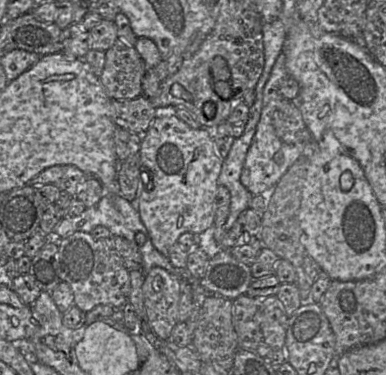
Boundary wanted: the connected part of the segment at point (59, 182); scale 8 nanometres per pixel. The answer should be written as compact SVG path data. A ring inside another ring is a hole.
M55 165L42 171L28 185L39 186L52 184L71 197L75 197L80 186L87 180L87 175L73 165Z

